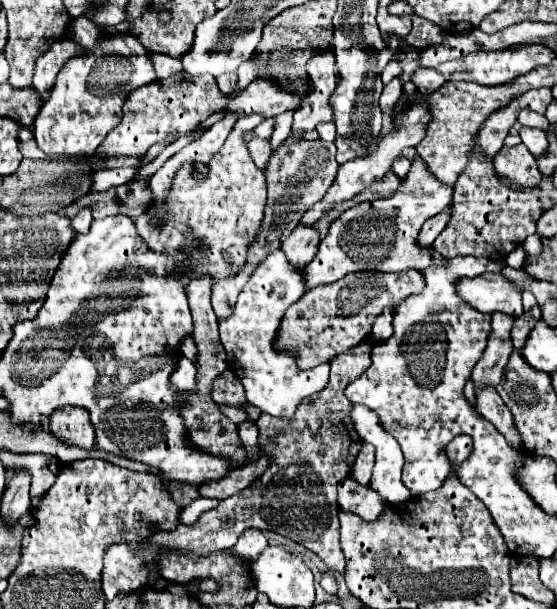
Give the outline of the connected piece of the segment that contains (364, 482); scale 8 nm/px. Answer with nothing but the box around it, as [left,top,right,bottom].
[351,444,375,486]

